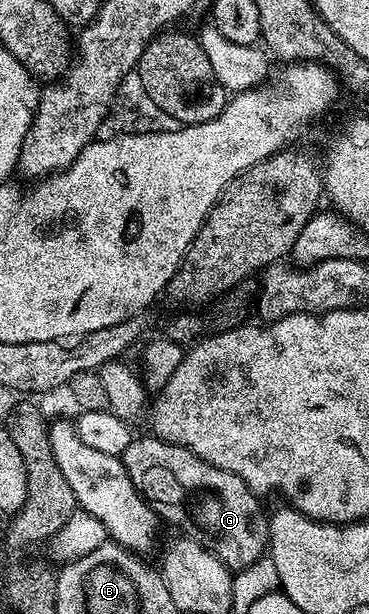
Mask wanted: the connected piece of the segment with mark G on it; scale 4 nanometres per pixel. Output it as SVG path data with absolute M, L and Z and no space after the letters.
M145 434L137 435L126 446L122 457L126 466L126 474L130 474L130 482L140 491L140 495L152 505L161 521L173 524L177 533L187 539L198 542L206 550L210 550L230 570L239 570L250 566L255 560L265 555L268 547L269 513L259 504L257 493L251 492L238 478L238 474L230 474L226 470L218 470L218 466L210 466L210 462L202 462L202 458L195 456L177 444L171 444L158 436Z

